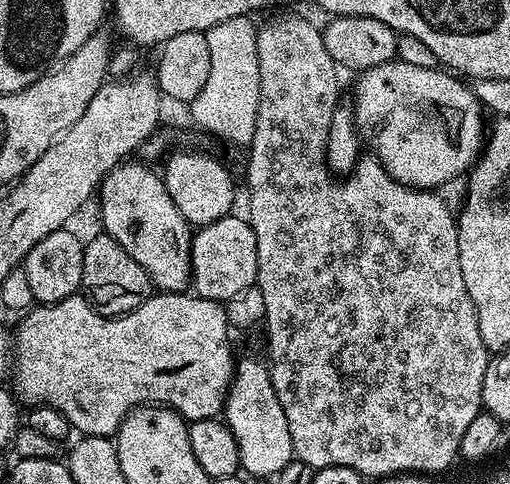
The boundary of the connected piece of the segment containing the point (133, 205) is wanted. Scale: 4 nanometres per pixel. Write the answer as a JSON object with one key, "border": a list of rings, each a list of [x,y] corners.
{"border":[[[123,161],[100,184],[102,223],[105,234],[117,243],[148,273],[151,284],[162,293],[182,293],[191,286],[191,224],[176,209],[166,188],[165,178],[142,163]]]}

